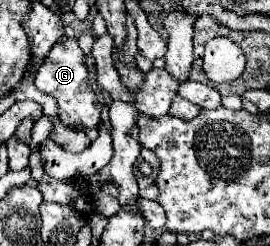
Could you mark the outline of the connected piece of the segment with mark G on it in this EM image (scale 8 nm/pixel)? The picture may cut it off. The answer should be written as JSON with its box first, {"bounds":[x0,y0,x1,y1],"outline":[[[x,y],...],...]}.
{"bounds":[35,39,103,129],"outline":[[[61,39],[63,43],[55,43],[53,51],[49,51],[45,63],[35,75],[35,85],[41,87],[41,91],[49,91],[59,101],[59,121],[65,127],[77,127],[77,129],[93,129],[99,125],[99,113],[103,105],[97,101],[95,93],[91,91],[87,83],[87,67],[85,67],[85,53],[77,45],[75,39]]]}

